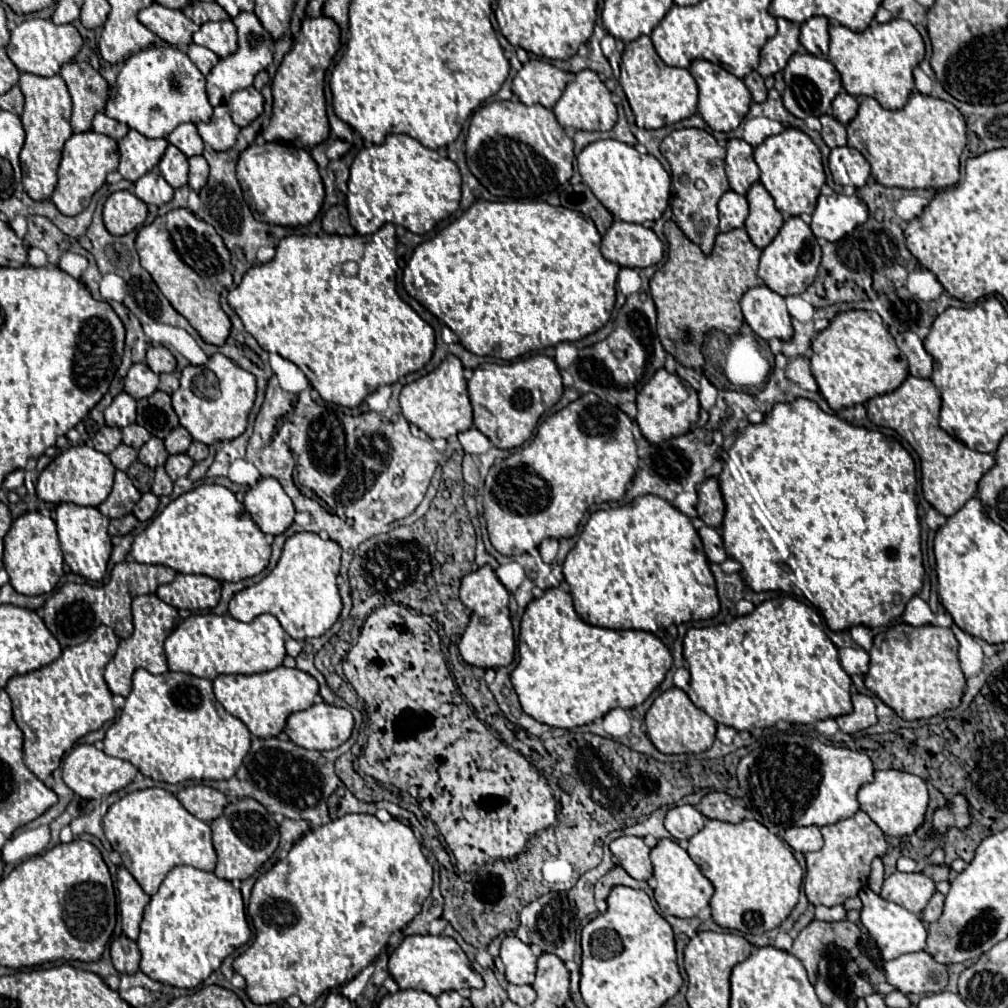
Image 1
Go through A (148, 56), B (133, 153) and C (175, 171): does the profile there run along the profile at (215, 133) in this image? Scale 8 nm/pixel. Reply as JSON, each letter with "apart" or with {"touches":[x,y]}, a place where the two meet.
{"A":{"touches":[208,120]},"B":"apart","C":"apart"}

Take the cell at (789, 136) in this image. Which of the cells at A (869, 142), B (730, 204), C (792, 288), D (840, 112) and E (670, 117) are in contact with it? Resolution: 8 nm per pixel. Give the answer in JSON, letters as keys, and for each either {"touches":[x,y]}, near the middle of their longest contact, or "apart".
{"A":"apart","B":"apart","C":{"touches":[796,215]},"D":"apart","E":"apart"}

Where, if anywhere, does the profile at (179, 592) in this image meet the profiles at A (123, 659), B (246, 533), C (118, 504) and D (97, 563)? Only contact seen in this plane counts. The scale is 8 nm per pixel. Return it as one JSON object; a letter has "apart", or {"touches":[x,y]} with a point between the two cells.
{"A":{"touches":[166,602]},"B":{"touches":[200,574]},"C":"apart","D":"apart"}

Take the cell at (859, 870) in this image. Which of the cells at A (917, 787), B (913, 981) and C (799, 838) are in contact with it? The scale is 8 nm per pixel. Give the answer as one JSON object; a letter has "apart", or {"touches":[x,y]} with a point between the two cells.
{"A":{"touches":[874,822]},"B":"apart","C":{"touches":[823,843]}}

